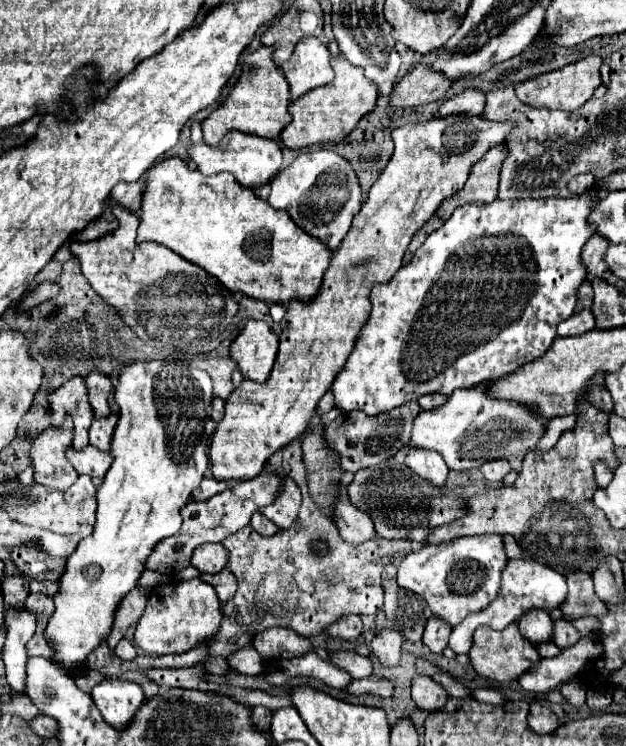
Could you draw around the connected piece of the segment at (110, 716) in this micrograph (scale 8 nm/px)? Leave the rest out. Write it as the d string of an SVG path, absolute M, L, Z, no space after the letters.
M103 680L93 688L91 698L103 720L117 730L127 728L145 702L141 686L123 680Z

